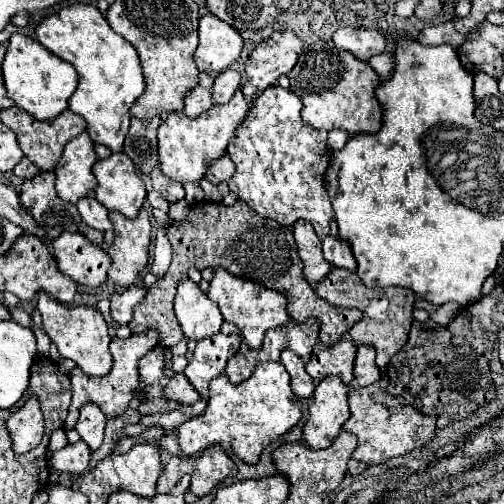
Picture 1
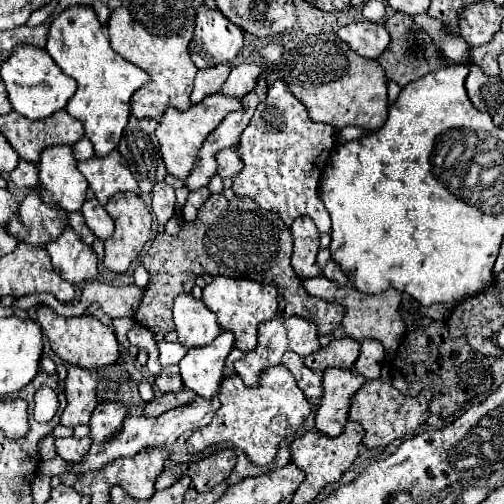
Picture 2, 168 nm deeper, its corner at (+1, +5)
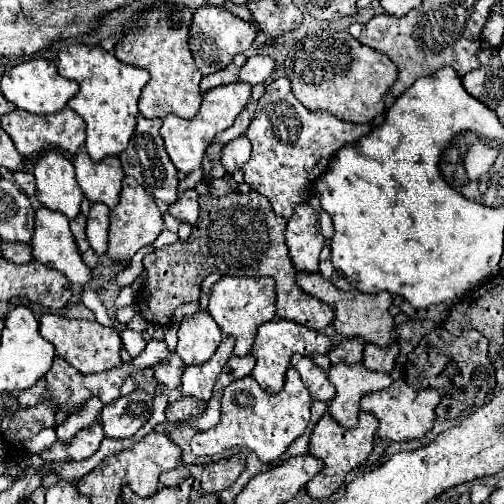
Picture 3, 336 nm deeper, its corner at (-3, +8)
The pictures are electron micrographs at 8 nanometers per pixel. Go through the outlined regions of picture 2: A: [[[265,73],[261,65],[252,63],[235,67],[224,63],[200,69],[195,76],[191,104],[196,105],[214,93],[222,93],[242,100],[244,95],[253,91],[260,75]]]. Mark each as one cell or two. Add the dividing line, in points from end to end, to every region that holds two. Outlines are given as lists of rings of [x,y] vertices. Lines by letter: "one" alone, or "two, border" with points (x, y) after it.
A: two, border (232, 67), (225, 80), (219, 92)

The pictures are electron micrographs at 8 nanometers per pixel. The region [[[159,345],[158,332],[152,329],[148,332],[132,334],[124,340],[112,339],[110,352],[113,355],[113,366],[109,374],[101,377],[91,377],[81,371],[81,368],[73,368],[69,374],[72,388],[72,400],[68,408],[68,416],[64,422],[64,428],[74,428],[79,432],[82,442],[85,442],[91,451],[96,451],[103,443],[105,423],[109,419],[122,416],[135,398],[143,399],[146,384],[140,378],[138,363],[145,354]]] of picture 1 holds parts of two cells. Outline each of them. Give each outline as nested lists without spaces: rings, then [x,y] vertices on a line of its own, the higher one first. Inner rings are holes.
[[[152,329],[148,332],[132,334],[124,340],[119,338],[112,339],[110,343],[110,352],[113,355],[113,366],[109,374],[101,377],[91,377],[81,371],[81,368],[73,368],[69,374],[72,388],[72,400],[68,408],[68,416],[64,422],[64,428],[74,428],[80,416],[80,409],[84,404],[93,403],[99,406],[99,409],[109,419],[122,416],[129,407],[130,402],[135,398],[143,399],[146,384],[140,378],[138,372],[138,363],[145,354],[159,345],[158,332]]]
[[[84,404],[80,409],[80,416],[74,429],[79,432],[82,442],[85,442],[91,451],[96,451],[103,443],[105,423],[108,417],[105,417],[102,409],[96,404]]]

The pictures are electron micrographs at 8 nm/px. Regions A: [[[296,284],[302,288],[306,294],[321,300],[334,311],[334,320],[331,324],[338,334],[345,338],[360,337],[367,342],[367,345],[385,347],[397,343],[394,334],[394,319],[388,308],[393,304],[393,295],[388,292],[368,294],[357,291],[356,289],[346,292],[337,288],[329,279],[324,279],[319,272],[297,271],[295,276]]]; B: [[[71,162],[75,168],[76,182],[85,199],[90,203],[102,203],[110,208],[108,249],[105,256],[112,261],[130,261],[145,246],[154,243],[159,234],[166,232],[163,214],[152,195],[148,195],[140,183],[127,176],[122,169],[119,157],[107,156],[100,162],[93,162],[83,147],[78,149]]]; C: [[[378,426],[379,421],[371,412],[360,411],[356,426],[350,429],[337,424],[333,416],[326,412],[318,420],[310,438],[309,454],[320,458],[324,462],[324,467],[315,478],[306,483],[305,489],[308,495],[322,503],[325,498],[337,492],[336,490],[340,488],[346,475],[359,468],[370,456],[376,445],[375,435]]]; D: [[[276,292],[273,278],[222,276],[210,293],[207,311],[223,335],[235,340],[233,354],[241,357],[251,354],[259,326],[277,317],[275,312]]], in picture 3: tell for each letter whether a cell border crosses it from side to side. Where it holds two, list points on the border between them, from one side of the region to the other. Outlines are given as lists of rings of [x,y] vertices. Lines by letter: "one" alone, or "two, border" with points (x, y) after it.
A: one
B: two, border (125, 175), (121, 179), (117, 203), (110, 208)
C: one
D: one

